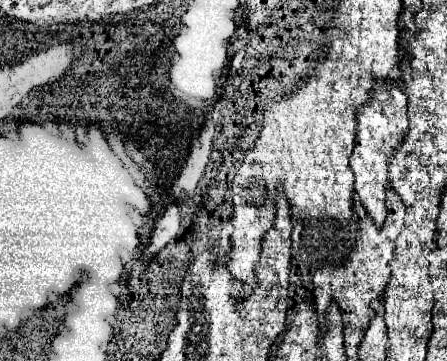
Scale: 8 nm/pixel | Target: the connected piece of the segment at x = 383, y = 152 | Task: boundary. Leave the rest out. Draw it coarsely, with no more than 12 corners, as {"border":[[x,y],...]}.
{"border":[[378,79],[356,113],[350,167],[382,225],[388,159],[408,133],[406,95]]}

